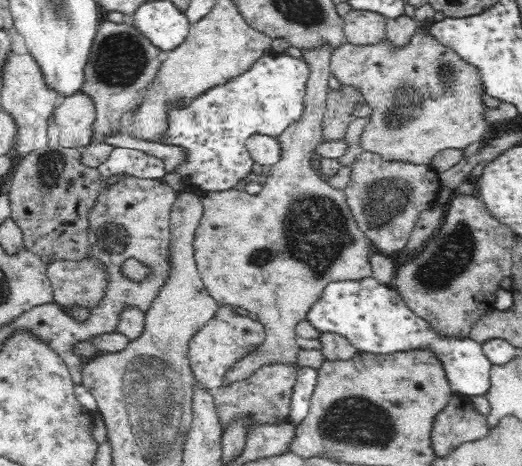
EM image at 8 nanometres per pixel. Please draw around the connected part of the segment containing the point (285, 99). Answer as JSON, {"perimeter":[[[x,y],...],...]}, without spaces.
{"perimeter":[[[267,53],[242,76],[230,80],[224,87],[213,89],[197,99],[190,107],[183,108],[182,111],[173,111],[170,138],[166,143],[188,148],[192,152],[193,159],[190,165],[178,170],[178,173],[183,176],[183,181],[192,187],[194,192],[196,188],[200,188],[204,193],[209,193],[236,188],[242,180],[246,180],[248,174],[253,172],[252,166],[254,166],[251,155],[245,148],[246,139],[255,134],[278,137],[286,128],[293,126],[300,119],[303,115],[309,75],[310,68],[307,63],[287,56]]]}

